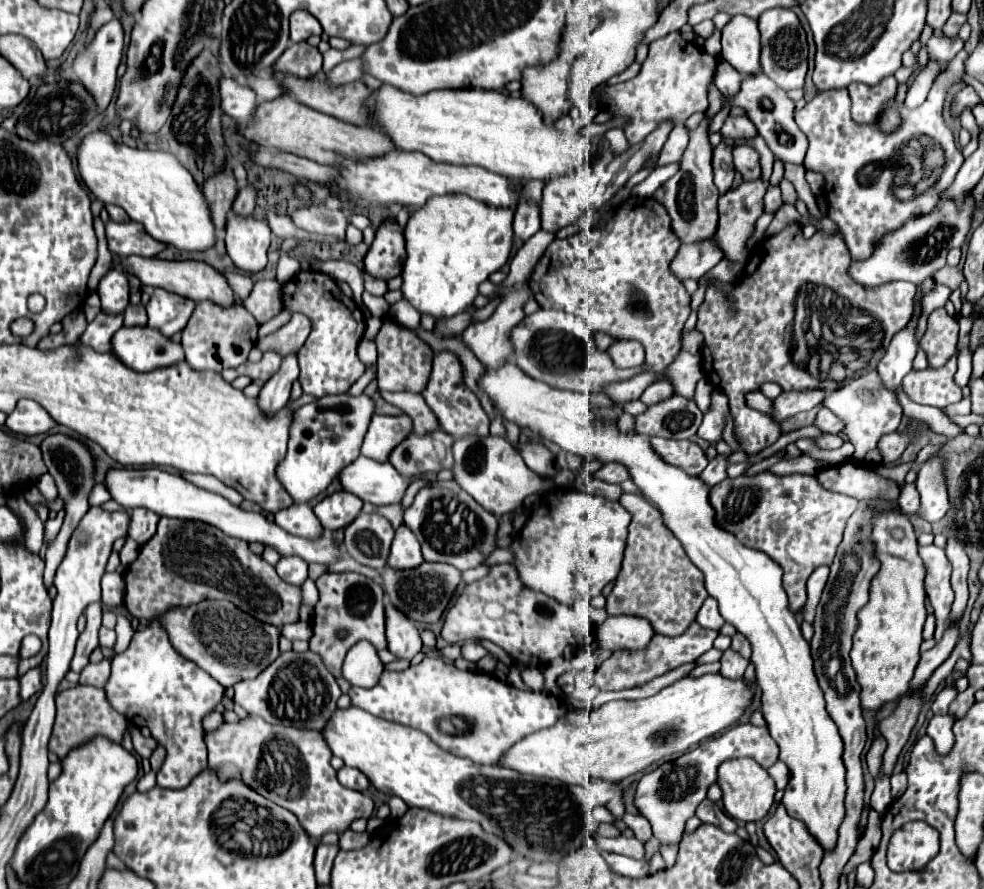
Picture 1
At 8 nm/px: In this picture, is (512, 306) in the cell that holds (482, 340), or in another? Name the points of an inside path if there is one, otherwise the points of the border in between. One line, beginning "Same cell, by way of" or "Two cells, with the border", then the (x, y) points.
Same cell, by way of (491, 327)

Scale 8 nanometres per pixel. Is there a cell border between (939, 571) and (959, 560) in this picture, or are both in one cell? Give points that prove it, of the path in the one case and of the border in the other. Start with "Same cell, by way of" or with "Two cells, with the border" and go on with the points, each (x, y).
Two cells, with the border (945, 548), (946, 556), (948, 557), (950, 564), (952, 565), (951, 585), (954, 597), (952, 611), (951, 613), (949, 613), (950, 620)

